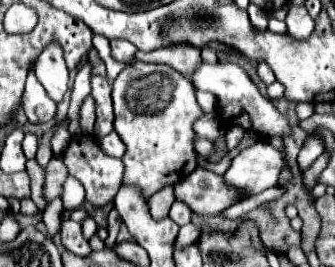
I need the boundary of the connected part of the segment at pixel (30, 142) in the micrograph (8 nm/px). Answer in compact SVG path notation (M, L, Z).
M26 133L24 141L22 141L22 151L28 159L34 159L36 157L36 151L38 151L38 137L34 133Z

